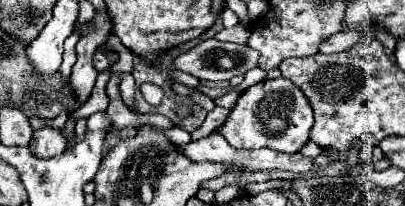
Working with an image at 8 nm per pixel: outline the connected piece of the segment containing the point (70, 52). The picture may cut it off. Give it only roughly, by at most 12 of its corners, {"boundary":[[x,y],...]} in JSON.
{"boundary":[[74,30],[64,42],[59,68],[64,83],[71,75],[77,57],[75,46],[80,36]]}

